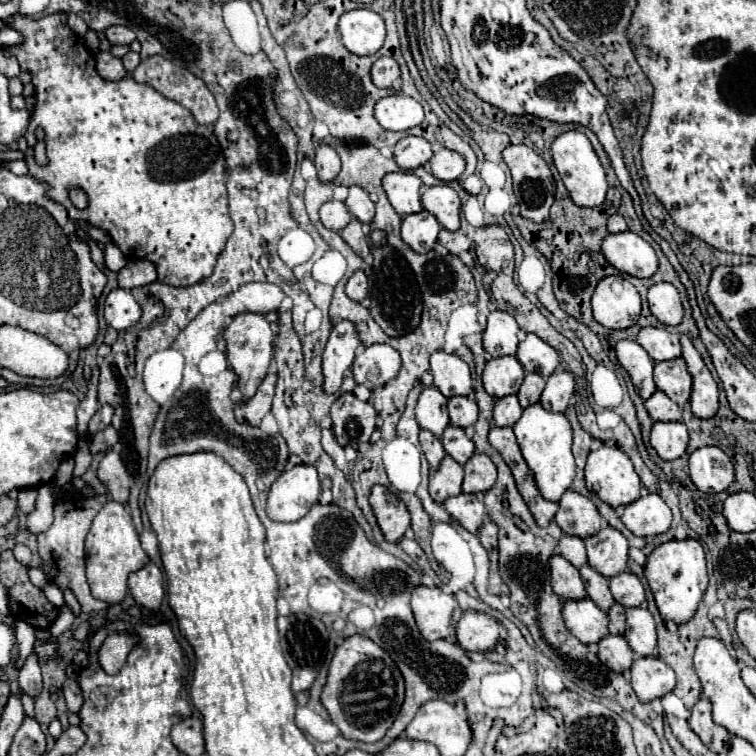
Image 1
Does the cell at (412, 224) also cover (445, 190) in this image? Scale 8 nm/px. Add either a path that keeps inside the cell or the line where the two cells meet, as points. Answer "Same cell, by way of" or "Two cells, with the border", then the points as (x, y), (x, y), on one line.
Two cells, with the border (423, 209), (431, 213), (431, 215), (434, 215), (437, 218), (437, 221), (439, 221), (439, 223), (441, 224), (442, 228)

